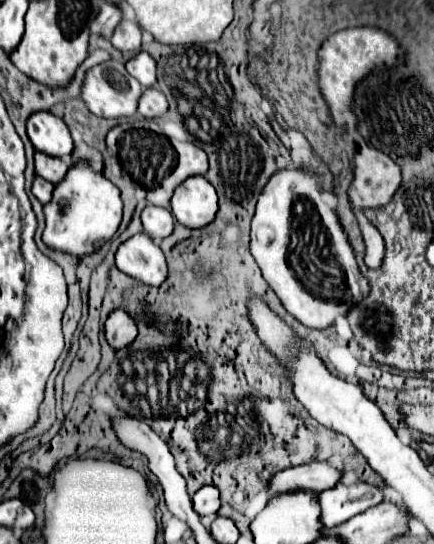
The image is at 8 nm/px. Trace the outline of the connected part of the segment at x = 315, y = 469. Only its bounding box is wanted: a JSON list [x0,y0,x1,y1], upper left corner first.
[269,462,343,496]

